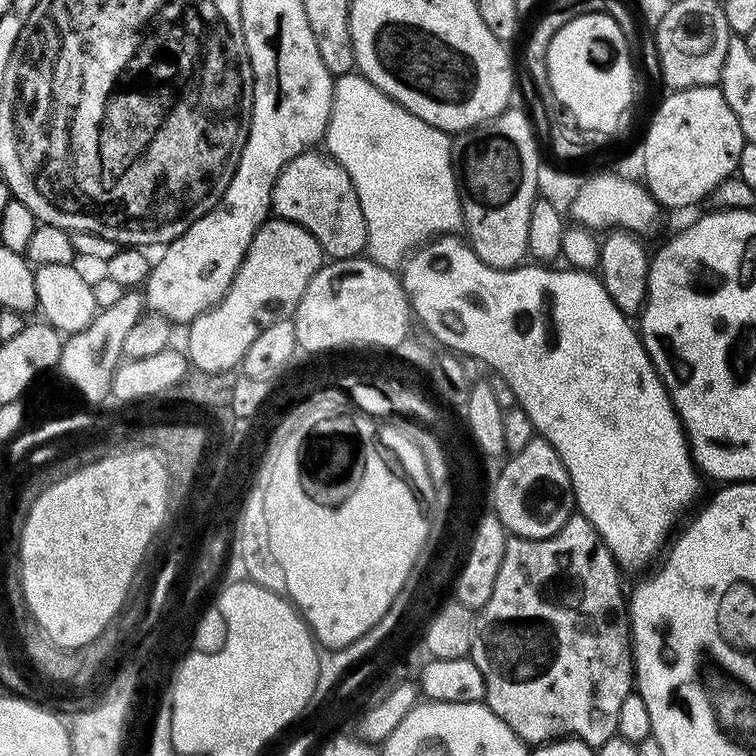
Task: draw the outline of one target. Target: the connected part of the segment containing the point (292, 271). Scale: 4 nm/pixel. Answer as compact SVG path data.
M279 218L265 220L254 234L228 293L211 311L204 312L189 323L186 330L189 363L208 374L222 374L232 368L237 369L250 343L266 326L295 313L306 286L310 286L314 274L325 260L314 234L305 228Z

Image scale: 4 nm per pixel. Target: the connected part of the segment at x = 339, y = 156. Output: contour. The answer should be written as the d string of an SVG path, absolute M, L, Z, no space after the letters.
M359 74L335 77L332 113L323 143L328 155L344 167L346 174L350 174L350 182L354 182L358 202L366 218L366 252L378 266L399 269L417 248L441 236L461 231L464 211L460 208L460 190L456 183L456 172L452 168L452 140L449 133L410 114L410 110L394 102L366 77Z

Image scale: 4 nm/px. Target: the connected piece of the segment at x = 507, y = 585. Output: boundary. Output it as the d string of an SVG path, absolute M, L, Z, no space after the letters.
M573 514L553 536L541 540L530 540L526 537L513 535L507 541L502 566L498 570L498 578L494 582L494 590L483 608L474 616L472 629L472 651L470 659L478 670L482 670L482 678L486 684L483 703L514 730L517 741L525 740L528 746L539 746L561 738L575 738L584 744L589 744L594 750L602 746L610 737L617 735L618 709L622 701L634 691L634 661L632 659L632 630L626 592L620 589L620 575L622 569L615 556L604 544L604 540L594 530L594 526L587 518Z

